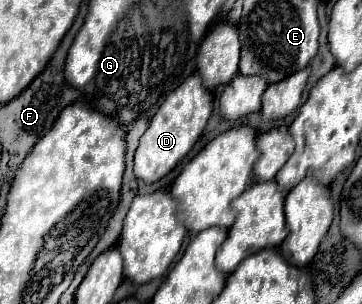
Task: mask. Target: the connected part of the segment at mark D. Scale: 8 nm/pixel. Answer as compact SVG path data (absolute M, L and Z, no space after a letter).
M192 74L174 90L158 108L154 118L150 120L148 130L140 138L140 146L136 148L134 158L134 174L136 178L144 182L158 182L164 178L196 144L200 138L208 118L212 114L212 94L202 86L202 78L198 74Z

